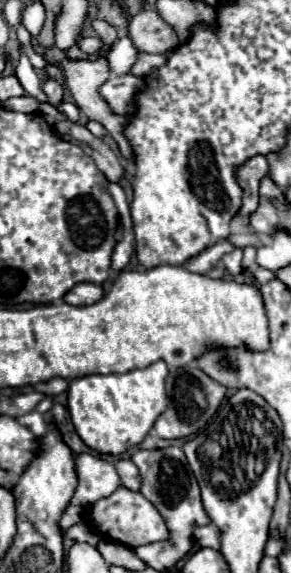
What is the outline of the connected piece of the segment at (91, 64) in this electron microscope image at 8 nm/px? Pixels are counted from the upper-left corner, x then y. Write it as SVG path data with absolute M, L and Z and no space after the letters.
M97 57L97 59L93 59L93 61L89 61L89 59L87 59L87 61L71 61L71 59L65 59L65 61L61 61L61 71L63 71L63 75L65 75L65 85L67 85L67 89L71 91L71 95L73 95L73 99L75 99L77 107L79 107L81 111L85 111L85 115L87 115L89 119L101 123L101 125L109 131L109 135L115 139L115 143L119 145L121 155L123 155L127 161L131 161L131 159L133 159L133 153L131 153L129 143L127 143L125 137L123 137L123 127L127 125L129 117L125 117L125 115L117 117L117 115L109 113L109 107L105 105L105 101L101 101L101 97L99 97L99 93L97 93L99 85L103 85L103 83L109 79L109 63L107 63L107 59L105 59L105 57Z

